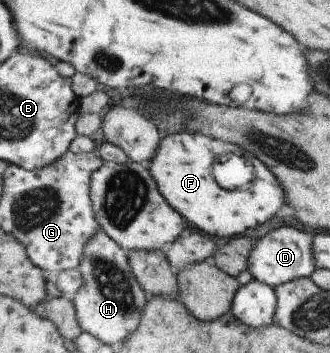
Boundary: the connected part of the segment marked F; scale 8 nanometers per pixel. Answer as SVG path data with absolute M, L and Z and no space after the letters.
M181 132L169 134L161 140L157 156L151 160L150 170L157 182L159 192L167 199L175 210L178 210L187 222L215 239L227 239L242 236L247 230L255 230L275 216L287 212L285 206L285 188L273 174L273 170L261 162L255 154L245 152L245 156L257 168L255 180L245 186L245 190L227 190L217 186L213 176L213 162L217 156L225 153L241 155L242 152L235 144L221 142L209 138L205 134Z

